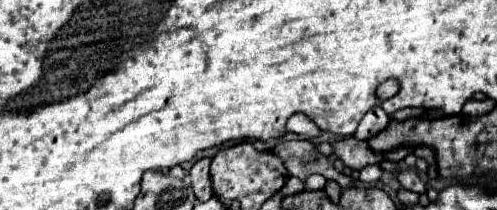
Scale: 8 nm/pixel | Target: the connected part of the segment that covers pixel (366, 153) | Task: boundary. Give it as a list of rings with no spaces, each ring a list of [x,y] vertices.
[[[353,136],[343,138],[343,140],[335,142],[333,146],[335,146],[335,156],[339,160],[343,160],[343,164],[349,166],[351,170],[363,170],[369,164],[383,162],[383,154],[373,152],[365,140],[357,140]]]

